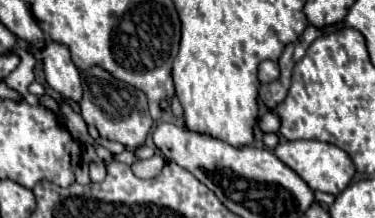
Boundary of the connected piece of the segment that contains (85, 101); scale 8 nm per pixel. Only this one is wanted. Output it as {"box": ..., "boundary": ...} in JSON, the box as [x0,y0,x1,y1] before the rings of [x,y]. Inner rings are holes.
{"box":[79,65,153,151],"boundary":[[[97,65],[83,69],[79,73],[81,73],[81,87],[83,87],[83,97],[79,101],[79,107],[85,123],[95,125],[103,139],[119,141],[129,151],[135,151],[137,147],[141,147],[153,129],[153,119],[149,115],[145,93],[115,79],[109,71]]]}

